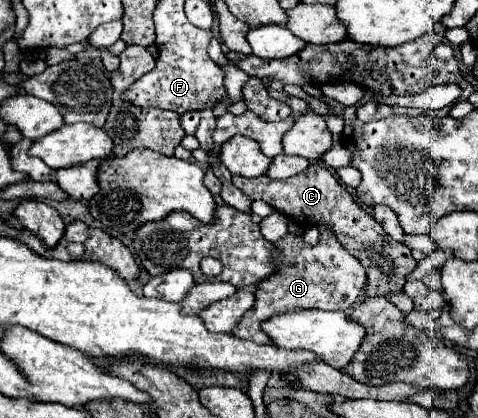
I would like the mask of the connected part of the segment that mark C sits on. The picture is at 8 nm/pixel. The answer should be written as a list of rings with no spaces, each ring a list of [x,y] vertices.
[[[310,163],[304,173],[298,173],[290,179],[276,181],[266,175],[246,179],[246,177],[234,175],[232,183],[242,193],[246,193],[252,201],[262,199],[276,211],[288,215],[290,219],[296,219],[300,227],[318,225],[318,223],[328,225],[334,231],[336,239],[344,245],[344,249],[348,249],[366,269],[366,273],[368,273],[366,299],[386,295],[388,291],[402,291],[402,287],[406,283],[406,275],[416,267],[416,261],[414,261],[410,249],[398,241],[388,239],[388,235],[384,235],[384,229],[380,227],[380,223],[376,223],[376,219],[372,219],[372,215],[368,215],[354,201],[354,197],[346,191],[346,187],[342,187],[342,183],[334,177],[334,173],[318,163]]]

